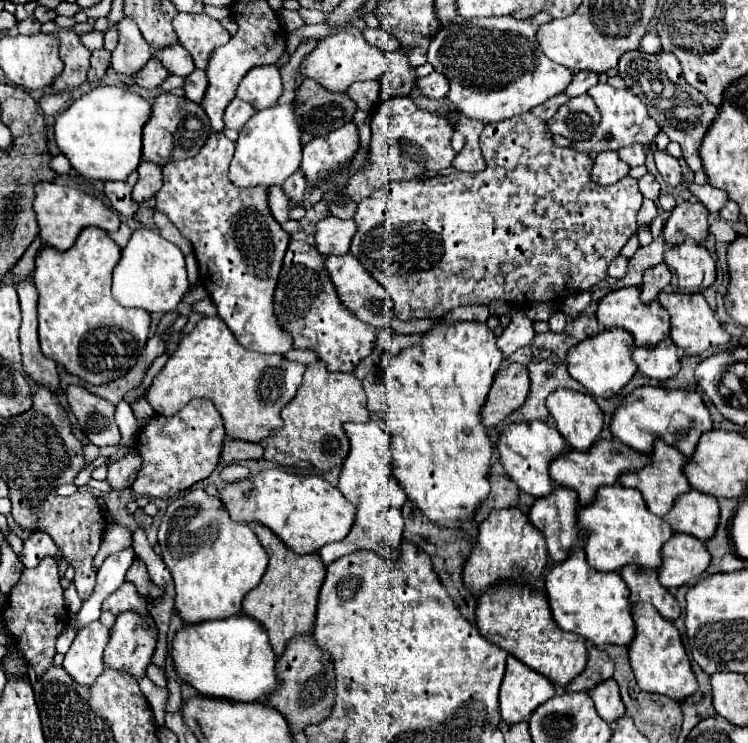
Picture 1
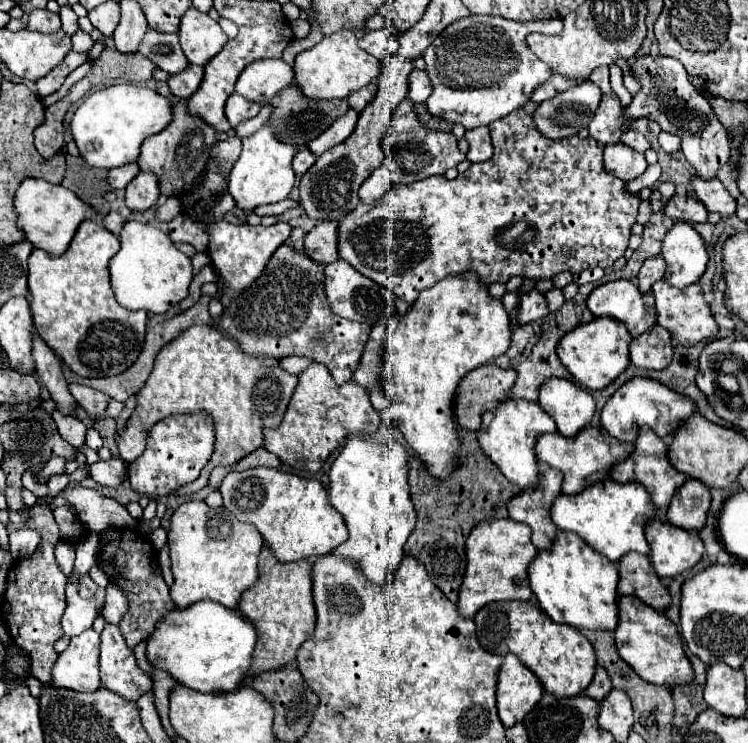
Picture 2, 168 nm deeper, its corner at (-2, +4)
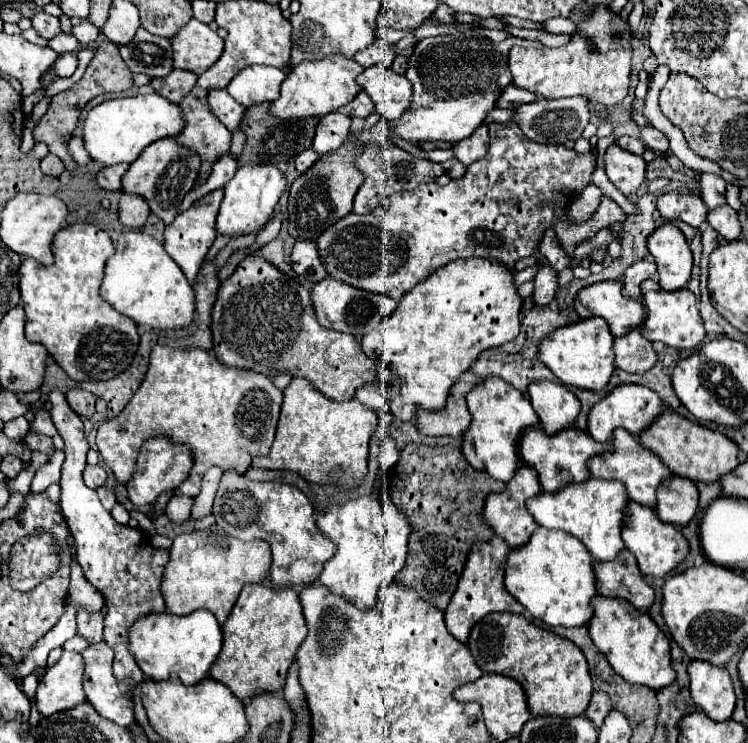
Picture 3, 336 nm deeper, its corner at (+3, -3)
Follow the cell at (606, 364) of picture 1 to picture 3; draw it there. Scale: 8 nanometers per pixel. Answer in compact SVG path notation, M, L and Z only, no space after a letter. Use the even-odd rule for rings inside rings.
M587 318L563 328L557 328L553 336L545 336L539 348L541 362L563 382L569 386L585 388L591 392L601 392L615 366L613 366L613 334L609 326L601 318Z

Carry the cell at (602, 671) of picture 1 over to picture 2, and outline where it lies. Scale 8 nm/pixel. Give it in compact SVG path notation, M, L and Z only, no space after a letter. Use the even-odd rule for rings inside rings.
M596 669L596 675L594 675L594 681L590 683L590 687L586 689L586 695L596 699L598 703L602 701L602 697L606 697L608 693L612 691L612 683L610 683L610 677L604 669Z

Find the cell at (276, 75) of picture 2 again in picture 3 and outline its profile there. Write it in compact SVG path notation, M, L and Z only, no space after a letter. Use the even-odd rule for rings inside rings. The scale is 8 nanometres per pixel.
M249 66L239 72L227 92L245 108L261 102L273 102L279 98L279 86L285 80L285 72L273 66Z

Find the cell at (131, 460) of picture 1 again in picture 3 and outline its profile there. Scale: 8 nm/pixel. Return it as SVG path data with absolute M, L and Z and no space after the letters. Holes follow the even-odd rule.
M87 464L87 468L85 468L85 472L83 472L83 480L85 480L85 484L89 486L89 488L99 488L99 486L103 486L105 482L107 482L107 472L101 468L101 466L91 466L91 464Z

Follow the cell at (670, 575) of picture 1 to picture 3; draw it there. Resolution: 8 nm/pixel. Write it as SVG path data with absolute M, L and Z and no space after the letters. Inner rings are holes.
M629 502L623 522L625 522L623 524L623 542L625 542L627 550L631 550L635 554L641 574L663 578L689 556L689 542L681 534L681 530L677 530L671 524L661 522L657 518L655 510L641 506L637 502Z

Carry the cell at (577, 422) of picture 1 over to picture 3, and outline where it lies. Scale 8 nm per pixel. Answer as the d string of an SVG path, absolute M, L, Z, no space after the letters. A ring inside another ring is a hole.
M535 380L529 384L527 394L535 414L539 416L541 428L549 436L573 426L581 412L577 396L559 382Z

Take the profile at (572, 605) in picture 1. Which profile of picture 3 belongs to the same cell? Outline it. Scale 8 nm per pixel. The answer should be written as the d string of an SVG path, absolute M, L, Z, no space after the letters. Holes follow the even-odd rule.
M537 528L525 546L515 548L507 556L505 588L527 608L527 612L531 612L531 616L543 620L547 626L587 626L589 616L593 616L591 600L597 594L593 588L593 556L585 552L585 546L575 536L569 536L567 532L549 532L545 528Z

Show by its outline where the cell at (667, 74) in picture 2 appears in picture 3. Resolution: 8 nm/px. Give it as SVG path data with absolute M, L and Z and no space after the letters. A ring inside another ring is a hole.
M699 172L699 184L701 184L701 200L705 202L707 208L717 208L725 204L725 192L727 184L719 174L709 174L709 172Z

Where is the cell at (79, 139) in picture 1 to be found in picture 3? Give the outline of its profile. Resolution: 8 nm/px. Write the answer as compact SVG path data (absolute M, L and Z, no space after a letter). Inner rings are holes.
M159 94L115 98L101 102L93 110L89 110L83 126L83 144L91 160L99 162L101 166L133 164L143 148L147 148L155 140L177 136L181 128L183 128L183 116L179 106L167 102Z

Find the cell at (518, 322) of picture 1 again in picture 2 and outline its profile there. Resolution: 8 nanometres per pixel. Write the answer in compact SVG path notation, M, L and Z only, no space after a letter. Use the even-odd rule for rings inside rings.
M532 289L522 295L522 299L520 299L520 323L522 325L536 321L538 317L546 317L546 313L550 313L550 311L548 311L544 293L540 293L538 289Z

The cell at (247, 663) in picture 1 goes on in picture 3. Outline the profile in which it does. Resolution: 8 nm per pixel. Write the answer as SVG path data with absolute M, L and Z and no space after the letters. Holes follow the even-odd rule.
M197 610L189 616L173 616L173 614L149 614L139 618L129 634L131 654L135 662L143 670L145 678L155 682L179 678L181 684L191 686L209 676L209 670L223 648L223 630L211 612Z

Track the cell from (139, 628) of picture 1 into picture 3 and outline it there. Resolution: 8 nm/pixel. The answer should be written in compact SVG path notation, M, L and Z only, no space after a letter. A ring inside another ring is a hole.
M103 640L89 644L83 652L85 658L85 694L103 718L109 718L121 726L137 724L133 716L133 702L127 692L121 690L113 676L113 648Z

